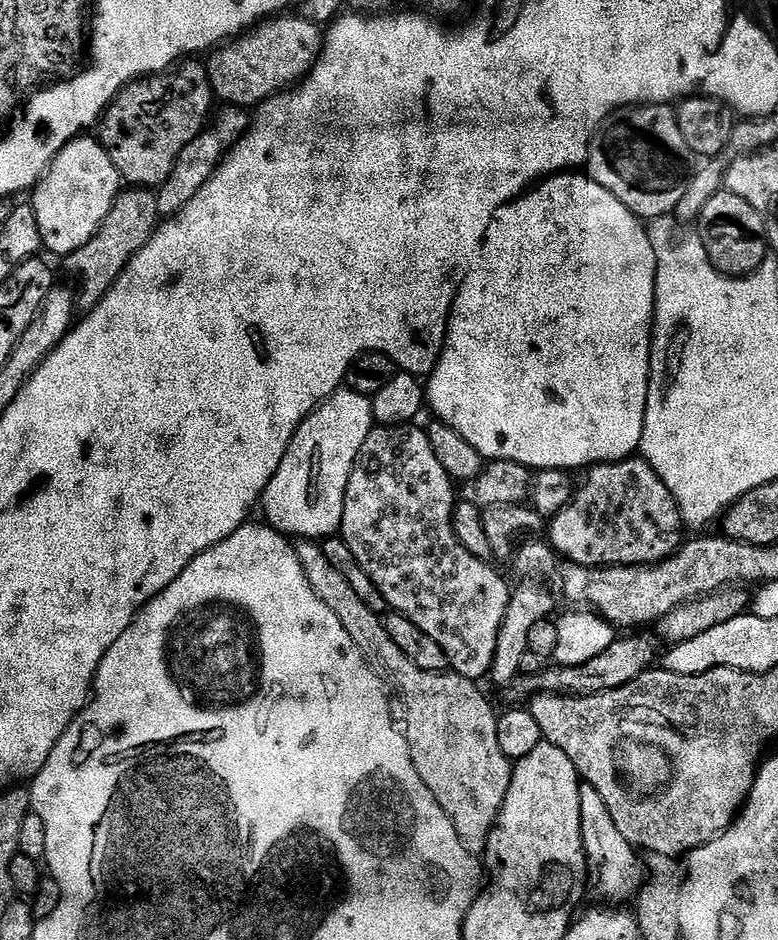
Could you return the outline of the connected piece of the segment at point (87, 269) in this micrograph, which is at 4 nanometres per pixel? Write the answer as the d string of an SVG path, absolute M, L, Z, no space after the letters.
M132 186L117 195L110 206L110 214L106 214L90 243L62 260L65 270L80 283L80 289L75 289L74 296L81 309L87 310L102 302L102 298L112 288L112 283L119 278L122 270L128 268L130 258L134 258L134 254L138 254L138 250L150 242L161 220L155 191Z

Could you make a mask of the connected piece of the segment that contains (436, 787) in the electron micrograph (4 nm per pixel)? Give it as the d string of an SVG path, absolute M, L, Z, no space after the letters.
M300 540L295 545L298 562L302 562L302 570L306 570L306 578L310 586L314 586L314 594L334 610L338 622L342 622L346 634L354 638L354 646L364 655L372 673L380 679L384 693L388 696L388 705L392 711L392 721L395 722L400 733L406 738L410 758L414 762L414 770L418 770L418 778L426 782L432 797L446 810L450 822L458 830L458 838L462 838L462 846L473 856L480 858L488 851L488 839L493 828L500 819L502 802L506 798L506 790L510 790L510 778L514 767L513 761L502 754L502 746L498 746L498 726L496 725L497 709L492 709L492 704L479 692L477 685L471 680L451 670L443 672L427 672L418 670L398 645L386 634L381 613L370 610L358 598L357 592L342 578L342 573L326 559L323 547L315 540Z

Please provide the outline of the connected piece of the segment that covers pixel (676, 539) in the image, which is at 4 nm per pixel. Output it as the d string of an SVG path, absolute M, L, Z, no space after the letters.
M629 458L607 464L594 464L583 476L584 481L575 485L570 502L562 506L558 515L551 517L546 528L551 547L565 561L581 564L584 568L616 568L619 564L657 564L673 556L680 545L685 543L684 515L680 512L674 494L670 494L666 482L658 478L658 474L647 460Z

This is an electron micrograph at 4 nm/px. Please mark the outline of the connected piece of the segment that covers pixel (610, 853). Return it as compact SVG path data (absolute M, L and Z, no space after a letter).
M581 783L580 801L582 802L582 838L588 853L588 871L591 883L596 883L596 892L604 902L620 902L616 900L633 899L638 885L641 883L640 868L636 865L637 849L633 848L618 826L614 826L614 818L610 818L610 810L606 810L606 802L598 795L594 786Z

